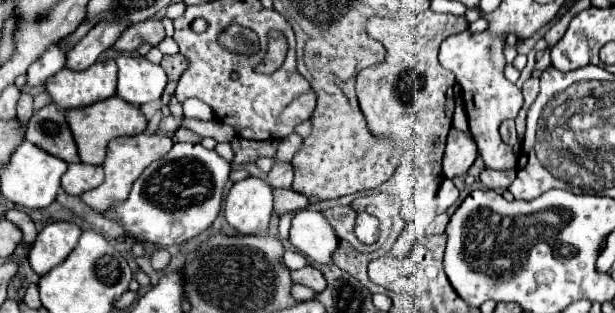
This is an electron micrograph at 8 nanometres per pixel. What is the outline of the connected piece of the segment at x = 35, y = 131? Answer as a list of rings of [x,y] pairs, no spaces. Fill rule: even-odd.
[[[47,104],[31,116],[25,140],[65,162],[79,162],[71,130],[67,128],[63,112],[55,104]]]

